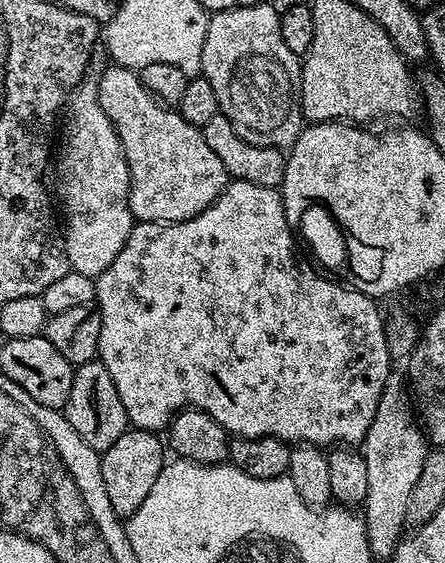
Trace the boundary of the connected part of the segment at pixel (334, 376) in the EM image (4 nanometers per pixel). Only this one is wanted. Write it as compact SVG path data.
M229 180L220 198L194 219L171 223L141 221L133 224L114 263L110 263L110 267L106 267L106 271L102 271L94 281L94 309L100 312L100 325L98 321L96 329L96 351L99 361L104 364L106 371L110 371L110 379L114 379L114 387L128 416L129 426L164 431L181 409L191 407L209 413L228 434L236 437L276 437L285 443L303 443L305 446L317 447L356 447L363 442L370 431L374 411L378 411L378 399L382 399L382 391L390 380L385 318L380 318L380 309L376 306L379 304L360 292L359 288L347 289L346 286L339 285L344 284L339 280L321 275L315 268L312 270L300 265L296 258L296 245L298 246L298 241L281 194L276 189L267 189L245 181Z

